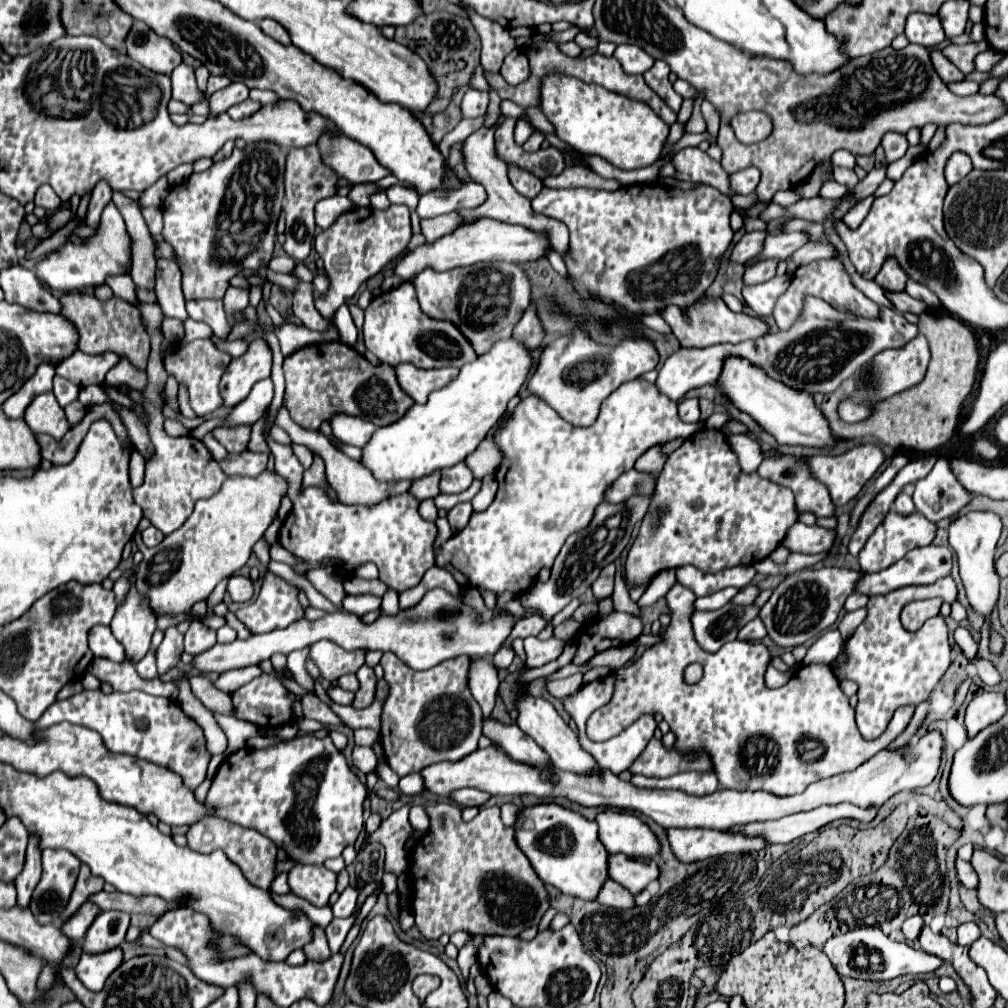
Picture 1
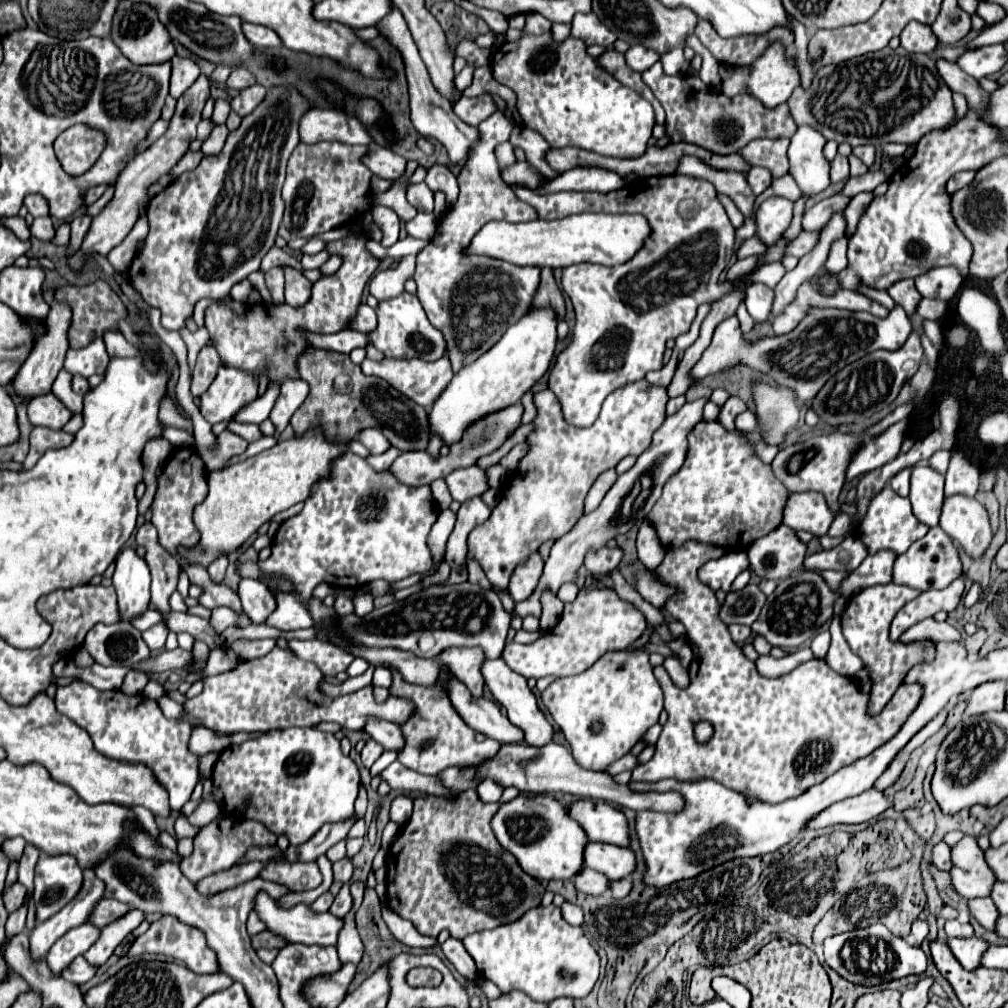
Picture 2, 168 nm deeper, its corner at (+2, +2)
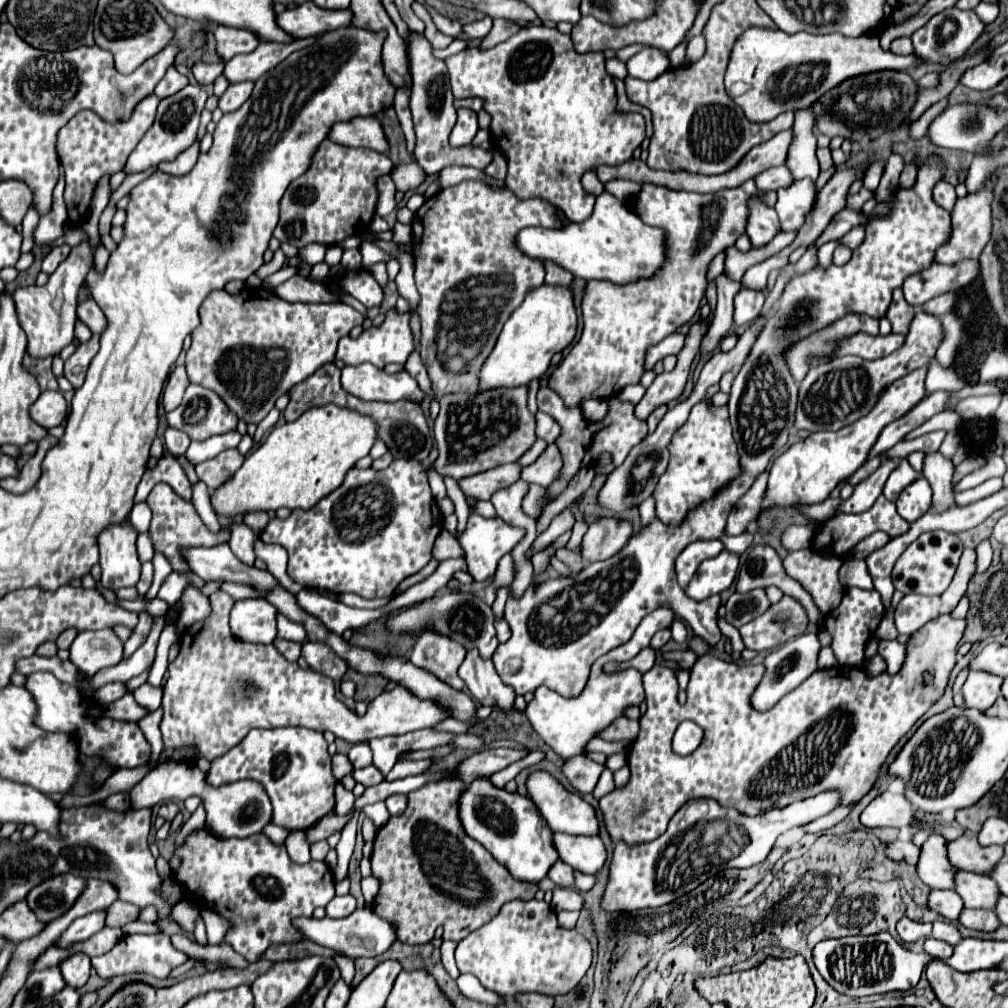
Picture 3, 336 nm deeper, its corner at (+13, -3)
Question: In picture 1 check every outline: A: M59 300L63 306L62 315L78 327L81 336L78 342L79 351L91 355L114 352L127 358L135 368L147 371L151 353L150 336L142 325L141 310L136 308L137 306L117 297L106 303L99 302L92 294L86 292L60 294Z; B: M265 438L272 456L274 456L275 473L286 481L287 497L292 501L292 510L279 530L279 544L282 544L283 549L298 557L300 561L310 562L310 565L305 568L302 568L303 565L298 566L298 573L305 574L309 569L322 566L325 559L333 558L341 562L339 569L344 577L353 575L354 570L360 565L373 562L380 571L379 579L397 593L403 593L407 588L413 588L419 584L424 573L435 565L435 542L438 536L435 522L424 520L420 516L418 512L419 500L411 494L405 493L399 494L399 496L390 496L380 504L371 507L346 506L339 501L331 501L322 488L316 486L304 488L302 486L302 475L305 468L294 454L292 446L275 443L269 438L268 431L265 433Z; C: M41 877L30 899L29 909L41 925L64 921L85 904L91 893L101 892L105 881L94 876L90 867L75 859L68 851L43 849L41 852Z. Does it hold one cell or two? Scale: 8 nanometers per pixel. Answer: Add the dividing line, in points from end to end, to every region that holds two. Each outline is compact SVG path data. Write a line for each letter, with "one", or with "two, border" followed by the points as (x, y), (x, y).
A: one
B: one
C: two, border (81, 863), (75, 884), (69, 895), (68, 903), (60, 916), (61, 920)

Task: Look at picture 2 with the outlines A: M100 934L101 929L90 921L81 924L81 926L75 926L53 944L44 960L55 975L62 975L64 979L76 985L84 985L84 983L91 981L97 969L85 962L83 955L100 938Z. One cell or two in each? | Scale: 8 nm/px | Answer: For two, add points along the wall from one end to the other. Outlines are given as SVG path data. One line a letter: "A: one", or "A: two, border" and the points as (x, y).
A: two, border (82, 955), (76, 956), (60, 972), (61, 974)

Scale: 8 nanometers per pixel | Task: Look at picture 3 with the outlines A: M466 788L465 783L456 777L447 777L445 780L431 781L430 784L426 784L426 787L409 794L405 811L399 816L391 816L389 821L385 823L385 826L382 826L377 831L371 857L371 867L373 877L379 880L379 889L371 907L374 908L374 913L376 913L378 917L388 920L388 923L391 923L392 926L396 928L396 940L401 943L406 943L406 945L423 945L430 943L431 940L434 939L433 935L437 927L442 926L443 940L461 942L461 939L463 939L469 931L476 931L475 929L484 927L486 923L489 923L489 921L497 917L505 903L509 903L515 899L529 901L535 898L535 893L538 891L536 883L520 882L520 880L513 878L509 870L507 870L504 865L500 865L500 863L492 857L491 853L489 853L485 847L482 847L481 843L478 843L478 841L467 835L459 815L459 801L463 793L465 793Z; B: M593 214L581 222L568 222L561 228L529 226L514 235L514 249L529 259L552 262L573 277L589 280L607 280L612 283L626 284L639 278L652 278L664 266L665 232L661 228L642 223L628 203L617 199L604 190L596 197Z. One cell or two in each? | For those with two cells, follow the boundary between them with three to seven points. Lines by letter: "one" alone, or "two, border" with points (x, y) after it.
A: one
B: one

